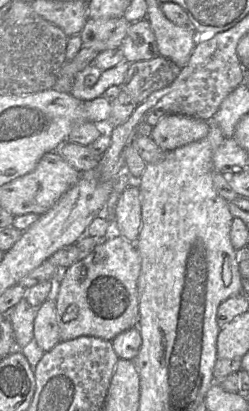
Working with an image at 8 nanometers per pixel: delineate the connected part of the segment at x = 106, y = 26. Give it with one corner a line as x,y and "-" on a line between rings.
124,16
109,19
89,18
79,35
84,48
100,53
119,48
126,37
129,25

